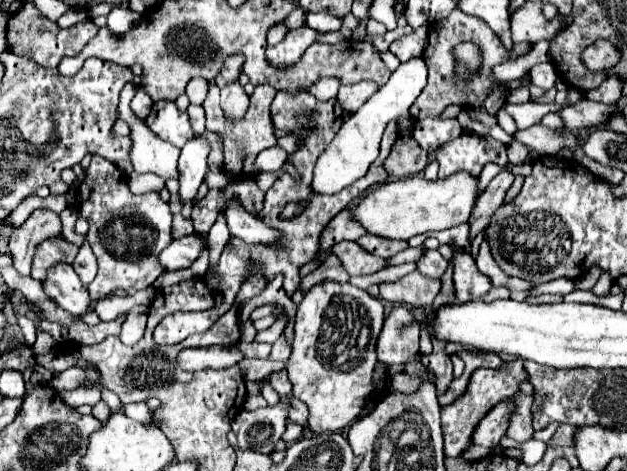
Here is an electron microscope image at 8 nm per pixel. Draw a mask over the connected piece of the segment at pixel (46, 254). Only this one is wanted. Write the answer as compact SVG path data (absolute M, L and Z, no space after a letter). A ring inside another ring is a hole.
M61 236L43 240L43 242L37 246L37 252L35 252L35 256L33 256L31 276L37 278L37 280L45 278L45 270L47 270L49 266L53 266L53 264L59 262L59 260L73 262L75 256L77 256L77 252L79 252L79 246L73 244L73 242L67 242L67 240L61 238Z

